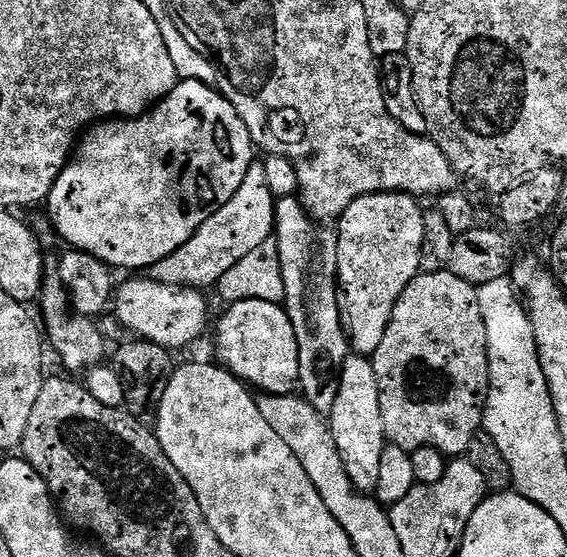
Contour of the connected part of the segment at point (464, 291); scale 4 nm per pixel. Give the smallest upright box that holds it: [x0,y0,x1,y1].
[370,272,490,458]

